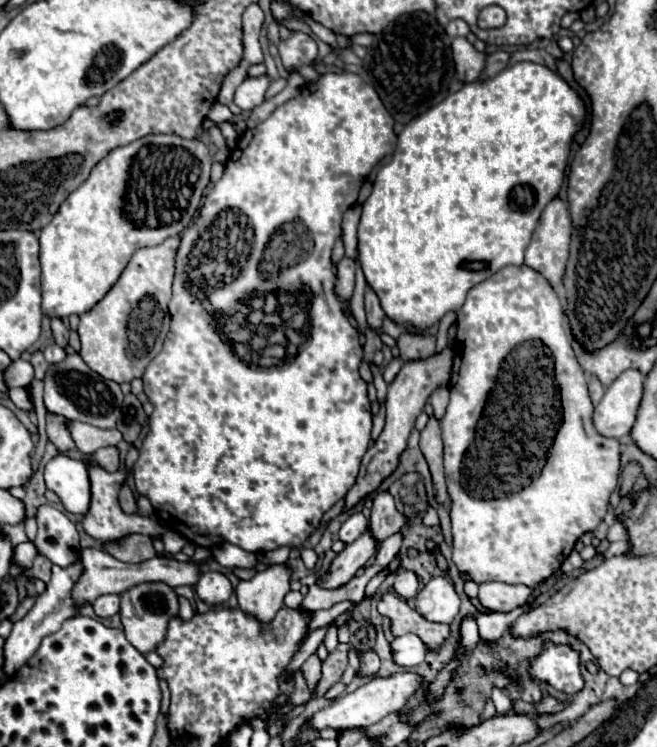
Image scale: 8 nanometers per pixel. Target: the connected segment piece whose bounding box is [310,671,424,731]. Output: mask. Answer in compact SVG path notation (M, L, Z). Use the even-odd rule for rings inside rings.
M400 671L390 677L372 677L364 687L356 689L354 693L350 693L346 697L332 701L326 709L314 713L310 717L312 727L318 731L324 727L334 727L336 731L342 731L346 727L370 727L370 725L378 723L380 719L384 719L386 715L402 711L404 705L408 703L408 699L420 689L422 683L424 683L424 679L412 671Z

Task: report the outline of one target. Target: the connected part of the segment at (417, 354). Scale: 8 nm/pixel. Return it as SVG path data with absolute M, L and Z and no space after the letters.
M404 333L398 339L398 349L400 349L400 359L406 361L422 361L434 355L434 343L436 339L432 335L414 335L414 333Z

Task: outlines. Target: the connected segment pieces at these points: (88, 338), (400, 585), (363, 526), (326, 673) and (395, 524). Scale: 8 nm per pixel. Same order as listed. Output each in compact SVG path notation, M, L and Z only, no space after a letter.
M170 237L156 247L138 249L112 289L86 313L80 315L80 357L100 377L116 383L140 379L148 363L160 353L168 333L168 301L172 295L174 257L180 237Z
M400 571L400 573L396 573L394 589L404 599L416 597L416 593L418 593L418 577L412 571Z
M354 513L354 515L350 515L348 519L346 519L346 523L342 525L342 529L340 529L340 539L346 543L346 545L350 545L350 543L354 543L362 533L366 533L368 531L368 521L366 521L366 517L362 515L362 513Z
M338 645L334 653L328 655L328 659L322 663L322 677L316 685L316 691L312 693L314 697L322 697L346 671L348 667L348 645Z
M378 493L372 505L372 517L370 517L370 533L376 543L382 543L386 537L402 531L406 525L410 525L410 517L400 513L394 505L394 497L390 493Z

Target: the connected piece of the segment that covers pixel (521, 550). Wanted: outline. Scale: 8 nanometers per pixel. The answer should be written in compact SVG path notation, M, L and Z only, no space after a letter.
M508 265L500 271L496 271L492 277L484 279L482 283L474 285L468 291L466 303L462 309L458 309L458 333L456 333L456 347L454 347L454 365L452 365L452 377L450 377L450 403L446 409L446 415L442 417L442 439L444 439L444 467L446 467L446 483L448 493L452 499L452 559L456 567L462 573L468 573L472 581L486 583L486 581L502 581L502 583L522 583L534 589L544 579L552 577L562 561L572 553L576 541L586 531L594 531L598 523L604 519L608 511L610 493L616 487L618 469L620 469L620 445L618 439L602 437L594 423L592 413L594 405L590 403L588 389L586 389L586 377L576 361L572 341L564 327L564 311L560 305L558 293L552 289L552 285L534 269L528 265Z

